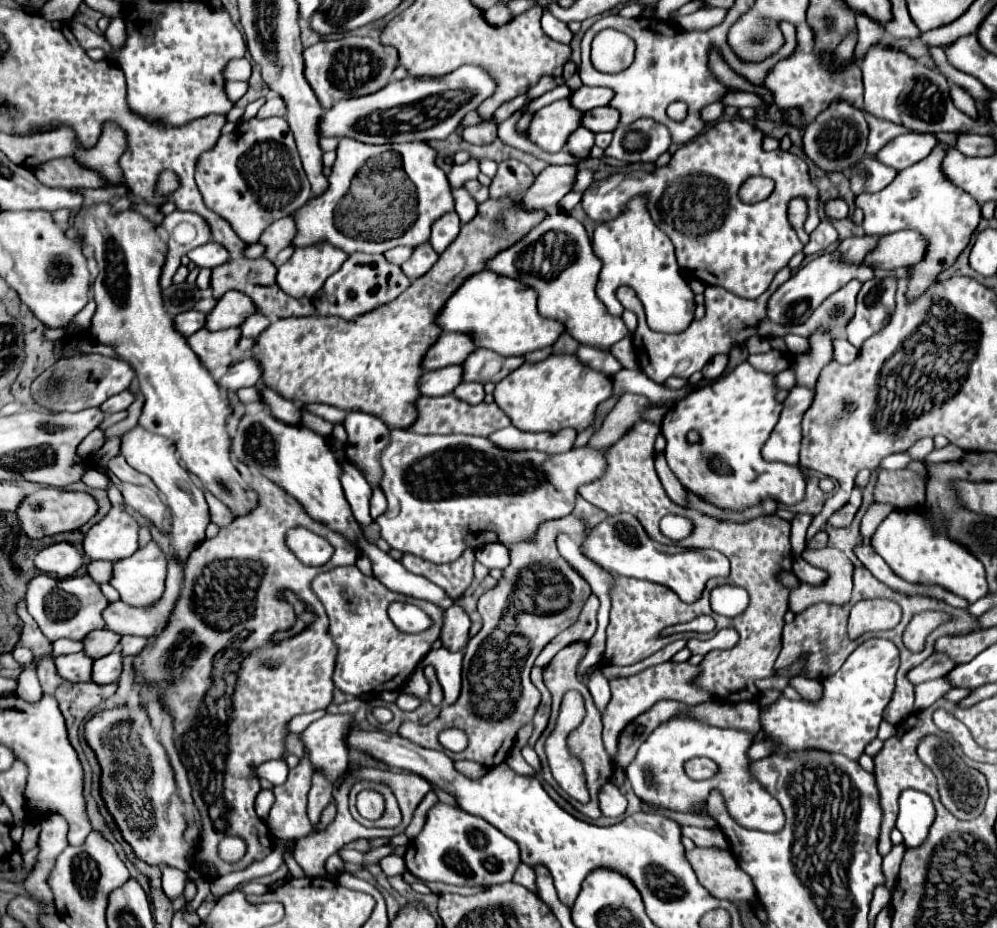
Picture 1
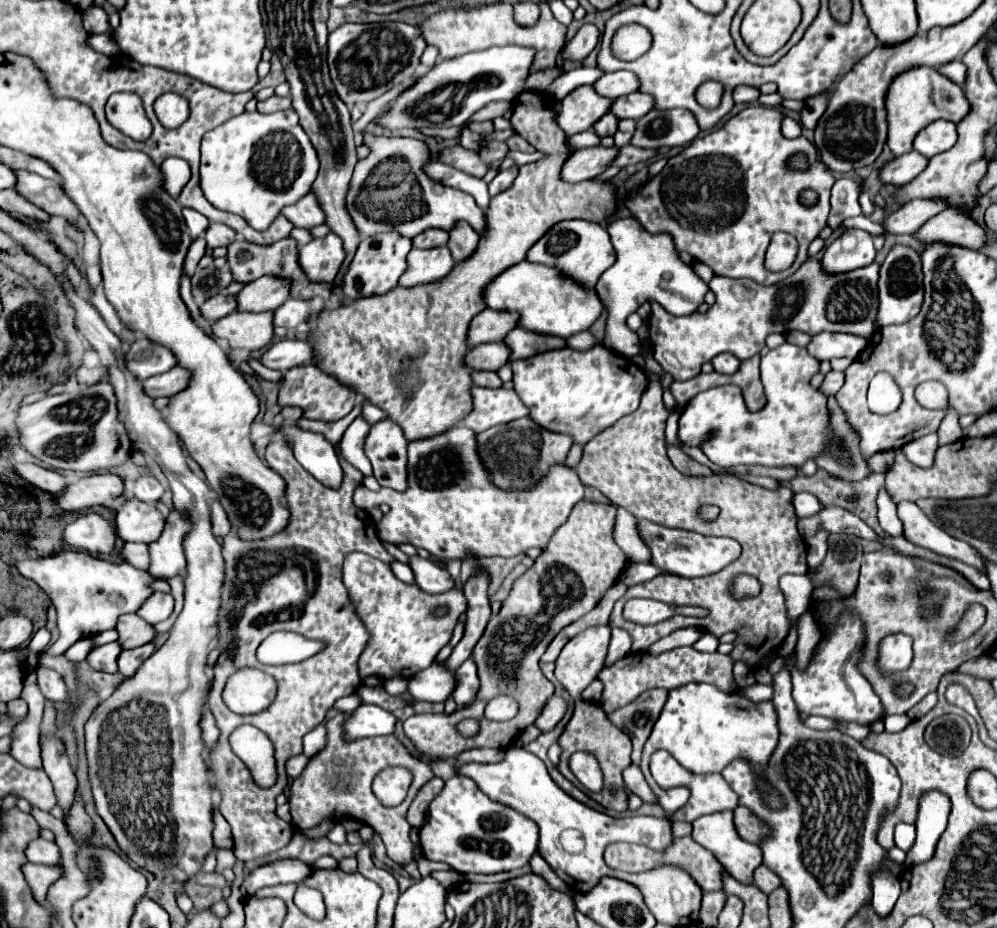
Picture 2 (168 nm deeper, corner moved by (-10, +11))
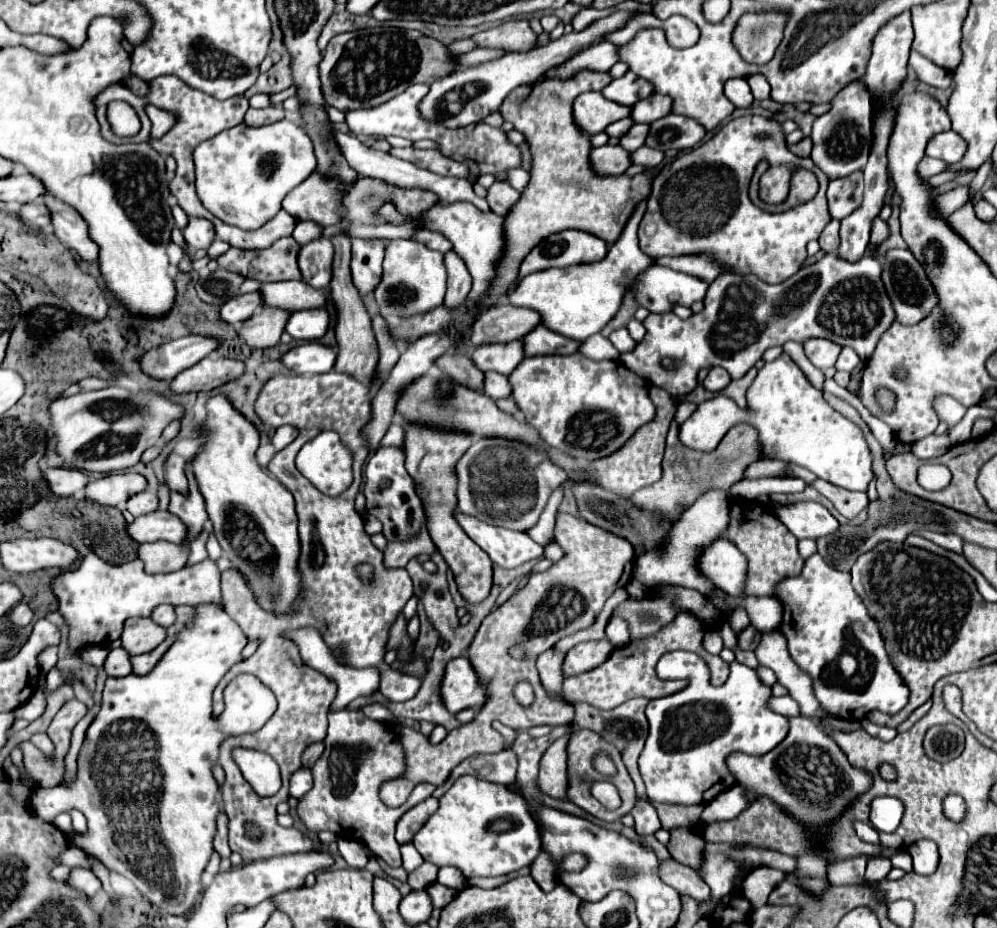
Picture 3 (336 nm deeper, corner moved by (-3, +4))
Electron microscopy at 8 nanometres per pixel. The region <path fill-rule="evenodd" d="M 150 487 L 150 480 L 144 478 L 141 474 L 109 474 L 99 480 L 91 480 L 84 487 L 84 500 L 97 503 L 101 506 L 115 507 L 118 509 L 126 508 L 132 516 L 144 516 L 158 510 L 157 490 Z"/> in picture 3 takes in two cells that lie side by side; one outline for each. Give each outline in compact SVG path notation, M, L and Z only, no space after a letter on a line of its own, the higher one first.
M109 474L87 483L84 500L121 509L131 496L148 488L150 480L141 474Z
M150 487L138 492L138 494L134 494L134 496L131 496L131 498L127 500L125 508L135 519L158 510L159 502L157 490L153 489L153 492L151 491L152 488Z

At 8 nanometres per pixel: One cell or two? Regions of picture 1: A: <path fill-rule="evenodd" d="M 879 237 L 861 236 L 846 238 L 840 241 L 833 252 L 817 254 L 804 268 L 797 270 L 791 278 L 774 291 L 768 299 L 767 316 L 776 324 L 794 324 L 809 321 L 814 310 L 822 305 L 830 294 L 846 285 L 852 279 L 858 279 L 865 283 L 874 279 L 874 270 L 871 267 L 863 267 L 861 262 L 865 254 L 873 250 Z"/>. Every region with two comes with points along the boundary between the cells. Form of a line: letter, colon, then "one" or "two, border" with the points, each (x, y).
A: two, border (836, 250), (842, 261), (860, 263)

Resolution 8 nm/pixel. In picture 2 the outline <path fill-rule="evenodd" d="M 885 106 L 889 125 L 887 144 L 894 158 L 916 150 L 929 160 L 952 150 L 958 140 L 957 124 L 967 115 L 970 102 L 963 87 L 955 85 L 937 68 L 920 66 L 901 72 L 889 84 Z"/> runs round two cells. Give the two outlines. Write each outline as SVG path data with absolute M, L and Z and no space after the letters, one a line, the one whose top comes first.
M920 66L901 72L889 84L888 96L885 96L887 109L887 144L892 155L901 157L914 150L913 143L918 133L933 121L945 119L958 124L970 109L970 102L964 96L963 87L955 85L951 79L942 75L935 67Z
M940 119L929 123L918 133L913 147L929 160L944 151L952 150L957 140L957 124Z

